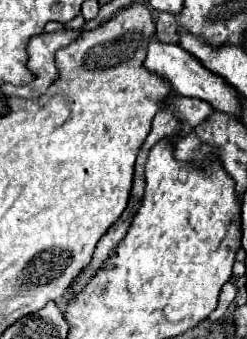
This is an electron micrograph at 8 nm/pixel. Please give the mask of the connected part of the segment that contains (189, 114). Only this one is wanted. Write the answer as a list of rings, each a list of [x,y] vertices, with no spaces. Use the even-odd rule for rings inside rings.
[[[170,97],[166,101],[166,109],[172,109],[178,113],[178,117],[184,123],[190,123],[192,127],[200,125],[202,121],[206,121],[206,117],[210,117],[210,113],[214,111],[212,105],[208,101],[202,99],[190,99],[190,97]]]

